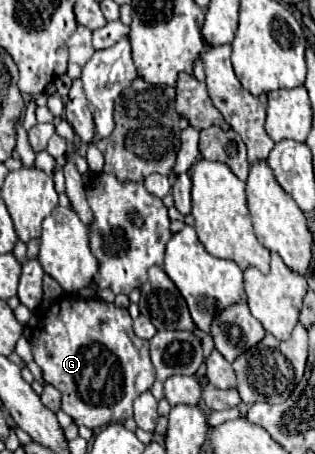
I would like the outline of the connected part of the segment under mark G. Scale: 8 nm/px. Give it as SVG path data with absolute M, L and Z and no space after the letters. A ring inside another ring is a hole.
M63 296L63 298L59 298L59 300L55 300L55 302L51 304L51 308L45 312L45 316L43 316L43 320L41 320L37 332L33 330L31 348L33 348L35 364L41 368L45 382L51 384L51 386L55 386L55 388L61 392L61 410L63 410L65 414L69 414L77 426L87 426L87 428L95 430L95 428L107 426L107 424L111 424L111 422L123 422L123 420L131 418L131 416L133 416L133 402L135 402L135 398L139 398L143 392L147 392L147 390L153 386L153 380L155 380L153 364L151 364L149 358L143 358L143 356L147 354L147 344L143 344L141 348L137 348L137 344L133 344L133 328L131 328L131 324L133 324L133 320L131 320L129 312L123 310L123 308L117 308L115 304L107 304L107 302L99 300L99 298L95 298L95 300L81 300L81 298L77 298L77 296Z

